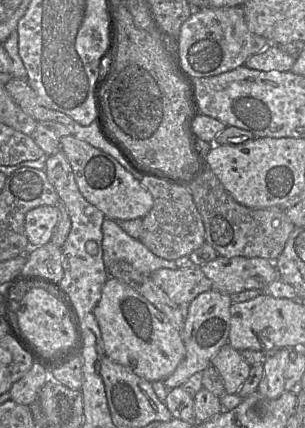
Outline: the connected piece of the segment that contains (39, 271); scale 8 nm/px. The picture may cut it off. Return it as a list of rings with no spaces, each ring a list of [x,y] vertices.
[[[48,242],[28,251],[27,261],[22,269],[21,277],[43,276],[61,281],[63,275],[61,247]]]

